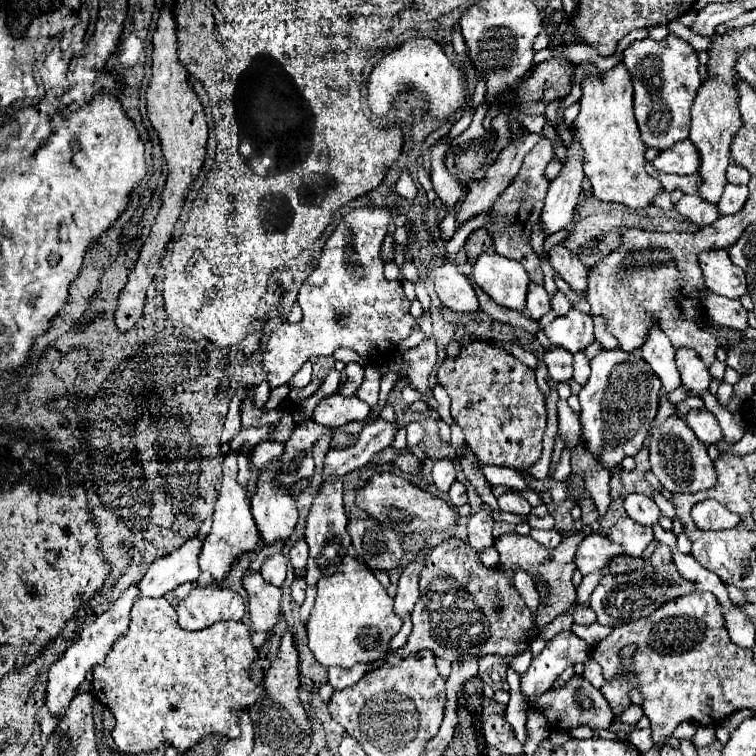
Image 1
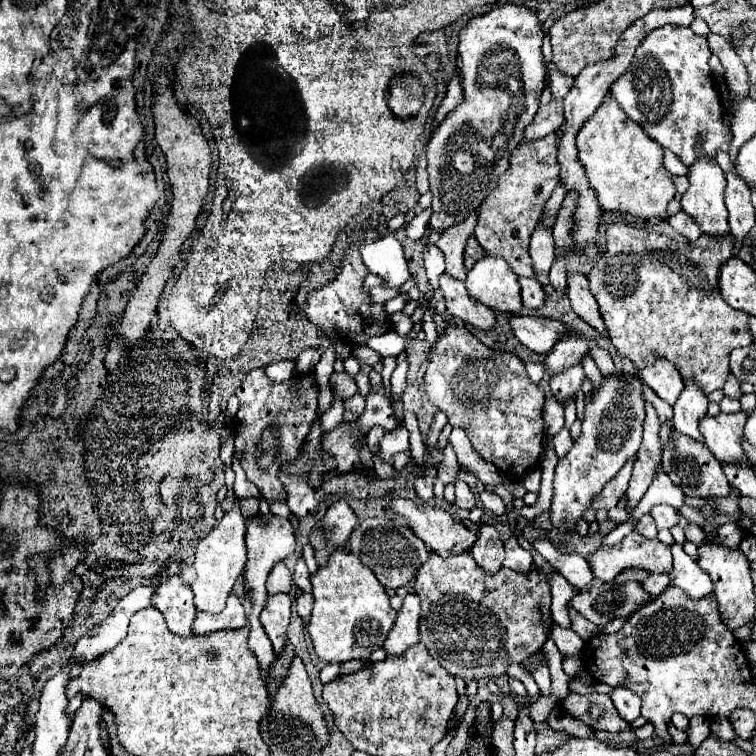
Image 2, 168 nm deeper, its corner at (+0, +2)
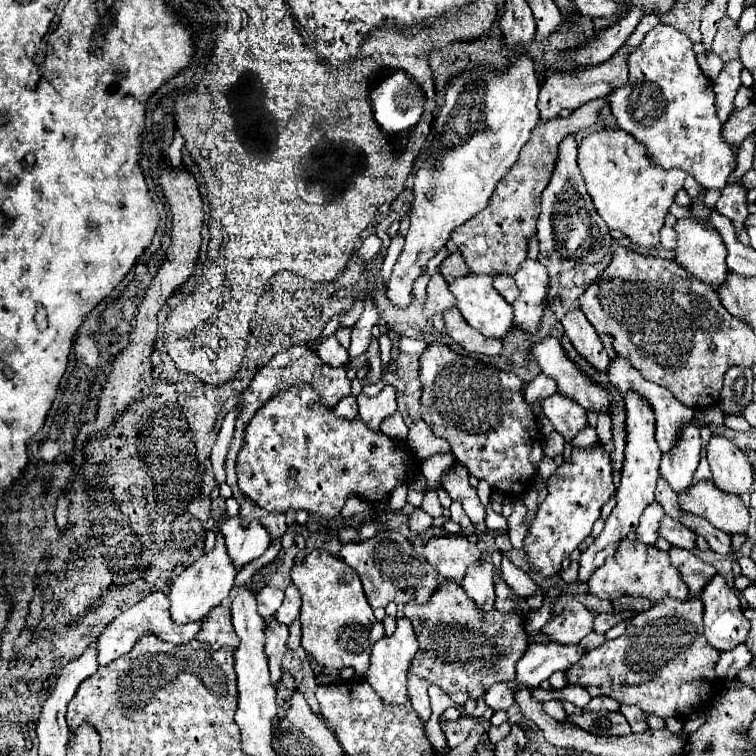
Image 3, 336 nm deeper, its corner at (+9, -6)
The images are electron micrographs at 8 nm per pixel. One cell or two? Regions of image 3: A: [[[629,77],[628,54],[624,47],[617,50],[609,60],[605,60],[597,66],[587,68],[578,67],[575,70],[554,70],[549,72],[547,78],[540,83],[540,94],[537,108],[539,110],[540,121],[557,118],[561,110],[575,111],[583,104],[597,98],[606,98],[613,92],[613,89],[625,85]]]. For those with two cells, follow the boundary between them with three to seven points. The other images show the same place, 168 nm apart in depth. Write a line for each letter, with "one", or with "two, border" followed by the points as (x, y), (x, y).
A: one

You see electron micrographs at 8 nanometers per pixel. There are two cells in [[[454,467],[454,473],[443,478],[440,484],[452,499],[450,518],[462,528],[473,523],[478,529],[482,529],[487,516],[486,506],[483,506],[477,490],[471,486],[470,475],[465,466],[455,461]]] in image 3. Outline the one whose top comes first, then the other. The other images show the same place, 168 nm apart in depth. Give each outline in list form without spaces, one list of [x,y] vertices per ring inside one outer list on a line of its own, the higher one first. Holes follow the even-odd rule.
[[[455,461],[454,467],[456,468],[454,473],[443,478],[440,486],[445,488],[452,501],[461,501],[463,511],[465,511],[469,520],[478,529],[482,529],[487,516],[486,506],[483,506],[477,490],[471,486],[470,475],[465,466],[461,465],[459,461]]]
[[[452,501],[449,512],[451,512],[451,520],[459,524],[462,528],[467,528],[467,526],[470,526],[470,524],[472,523],[465,511],[463,511],[461,501]]]

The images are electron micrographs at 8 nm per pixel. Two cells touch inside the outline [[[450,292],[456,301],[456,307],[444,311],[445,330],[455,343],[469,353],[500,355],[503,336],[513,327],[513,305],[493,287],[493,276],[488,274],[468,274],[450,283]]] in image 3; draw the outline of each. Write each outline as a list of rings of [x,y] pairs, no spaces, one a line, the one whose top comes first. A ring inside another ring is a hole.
[[[472,273],[462,276],[450,283],[449,290],[466,323],[481,332],[482,335],[503,339],[503,336],[513,327],[513,305],[509,305],[509,302],[493,287],[492,275]]]
[[[457,307],[444,311],[443,320],[445,321],[444,326],[447,334],[467,352],[486,354],[490,357],[500,355],[502,350],[501,339],[482,335],[481,332],[469,326]]]

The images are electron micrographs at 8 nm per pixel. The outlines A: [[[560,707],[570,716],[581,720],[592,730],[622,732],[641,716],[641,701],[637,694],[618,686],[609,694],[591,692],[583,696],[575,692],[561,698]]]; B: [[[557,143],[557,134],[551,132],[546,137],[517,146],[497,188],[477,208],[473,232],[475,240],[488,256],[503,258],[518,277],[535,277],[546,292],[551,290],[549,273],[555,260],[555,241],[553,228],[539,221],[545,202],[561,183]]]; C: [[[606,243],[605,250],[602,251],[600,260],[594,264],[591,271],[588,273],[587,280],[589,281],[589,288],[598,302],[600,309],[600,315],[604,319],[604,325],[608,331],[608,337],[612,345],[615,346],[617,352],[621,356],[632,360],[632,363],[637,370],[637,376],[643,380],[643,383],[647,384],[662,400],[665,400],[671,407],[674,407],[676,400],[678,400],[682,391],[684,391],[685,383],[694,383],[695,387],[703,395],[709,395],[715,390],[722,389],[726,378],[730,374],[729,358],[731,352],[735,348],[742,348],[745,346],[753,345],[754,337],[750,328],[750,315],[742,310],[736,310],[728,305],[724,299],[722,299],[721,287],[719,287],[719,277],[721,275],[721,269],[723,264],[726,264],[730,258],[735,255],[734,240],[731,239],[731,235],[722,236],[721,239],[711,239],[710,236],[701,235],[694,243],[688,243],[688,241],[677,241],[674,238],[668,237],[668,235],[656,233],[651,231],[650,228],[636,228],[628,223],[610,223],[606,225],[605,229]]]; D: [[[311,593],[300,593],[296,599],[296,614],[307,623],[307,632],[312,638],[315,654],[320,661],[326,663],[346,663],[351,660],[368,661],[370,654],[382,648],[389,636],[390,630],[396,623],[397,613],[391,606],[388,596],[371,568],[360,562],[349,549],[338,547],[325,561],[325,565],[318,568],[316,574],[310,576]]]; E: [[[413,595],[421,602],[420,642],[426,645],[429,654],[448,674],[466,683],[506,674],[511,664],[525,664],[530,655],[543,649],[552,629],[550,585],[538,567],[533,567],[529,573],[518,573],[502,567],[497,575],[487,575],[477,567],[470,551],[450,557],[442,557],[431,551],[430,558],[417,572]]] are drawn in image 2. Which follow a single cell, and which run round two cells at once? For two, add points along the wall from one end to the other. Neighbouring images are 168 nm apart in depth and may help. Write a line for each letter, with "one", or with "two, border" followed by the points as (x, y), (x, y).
A: two, border (609, 695), (615, 709), (630, 722)
B: two, border (539, 222), (533, 229), (528, 242), (530, 266), (535, 276)
C: two, border (638, 369), (645, 364), (652, 364), (658, 358), (665, 358), (676, 368), (684, 383)
D: two, border (311, 593), (312, 609), (307, 623)
E: one

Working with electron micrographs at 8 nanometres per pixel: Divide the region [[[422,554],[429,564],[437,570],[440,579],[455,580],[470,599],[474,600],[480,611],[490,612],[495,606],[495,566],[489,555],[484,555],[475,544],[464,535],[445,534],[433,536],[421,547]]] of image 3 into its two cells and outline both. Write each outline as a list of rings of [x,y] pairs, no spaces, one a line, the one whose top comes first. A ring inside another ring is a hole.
[[[460,534],[433,536],[421,549],[425,560],[433,565],[441,580],[455,580],[459,583],[464,580],[468,566],[479,562],[484,556],[475,544]]]
[[[489,555],[471,564],[465,571],[461,587],[470,599],[474,600],[480,611],[490,612],[495,606],[495,566]]]

